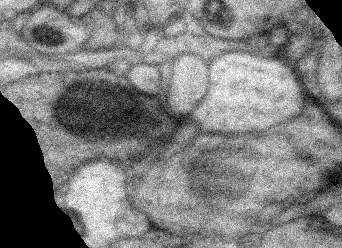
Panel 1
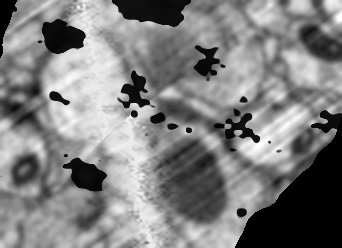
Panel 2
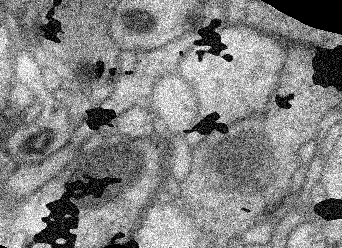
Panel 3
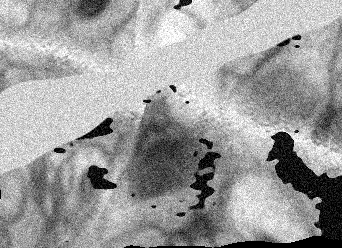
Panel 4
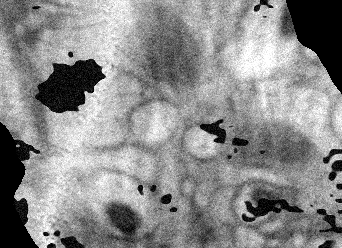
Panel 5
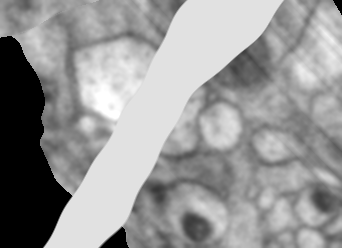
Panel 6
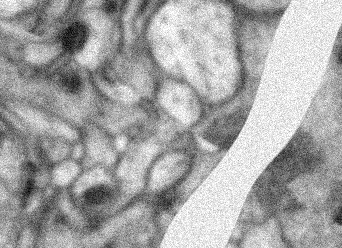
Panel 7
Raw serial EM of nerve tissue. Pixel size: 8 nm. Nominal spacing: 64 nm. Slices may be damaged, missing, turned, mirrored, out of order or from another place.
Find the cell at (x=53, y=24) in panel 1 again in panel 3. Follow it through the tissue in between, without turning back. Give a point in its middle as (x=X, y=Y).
(x=51, y=131)

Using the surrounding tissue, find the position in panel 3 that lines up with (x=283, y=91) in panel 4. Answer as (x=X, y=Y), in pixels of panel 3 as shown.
(x=247, y=156)

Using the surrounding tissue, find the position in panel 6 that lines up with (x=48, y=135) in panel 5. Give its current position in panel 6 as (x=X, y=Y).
(x=79, y=95)

